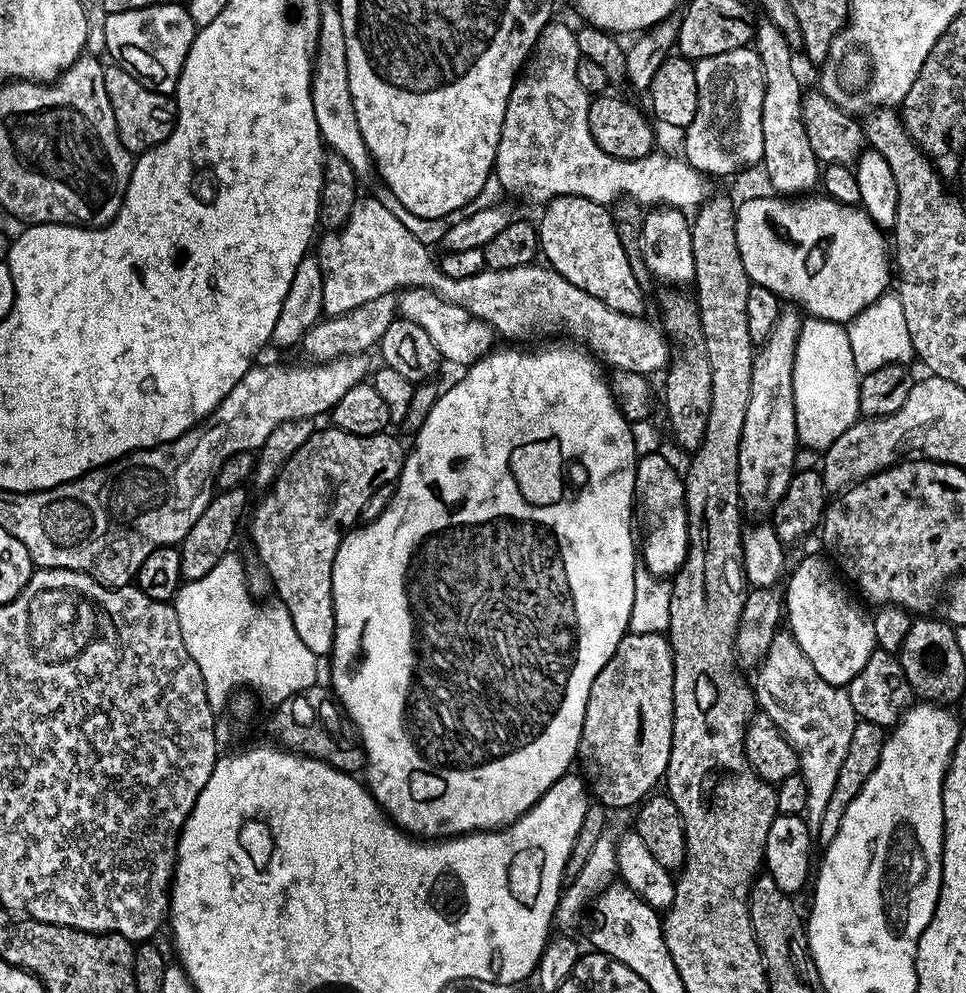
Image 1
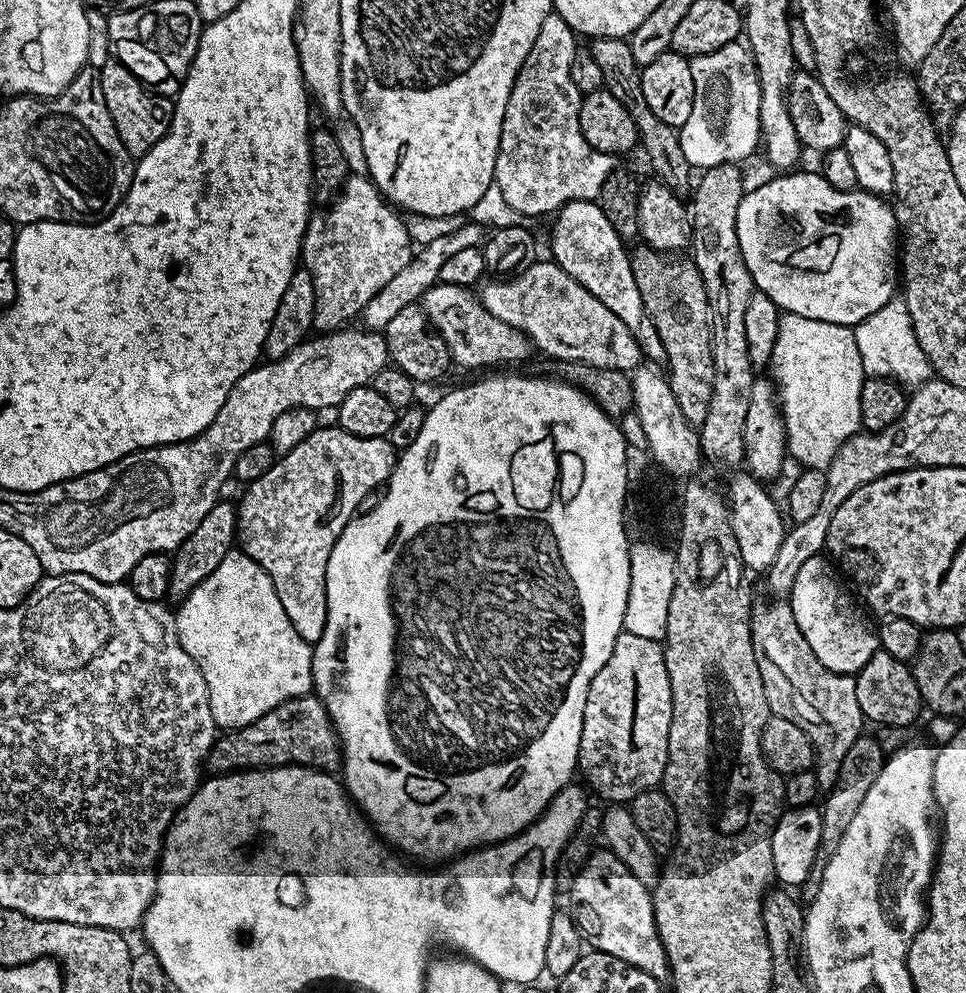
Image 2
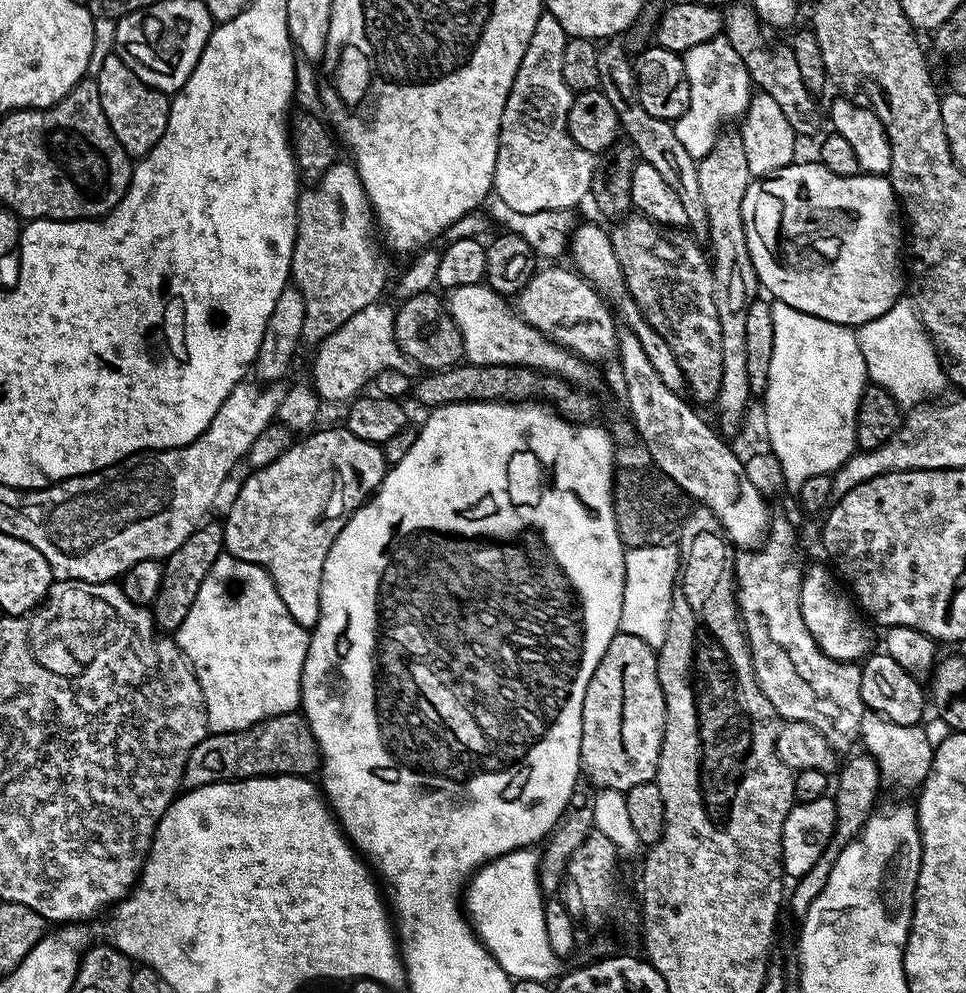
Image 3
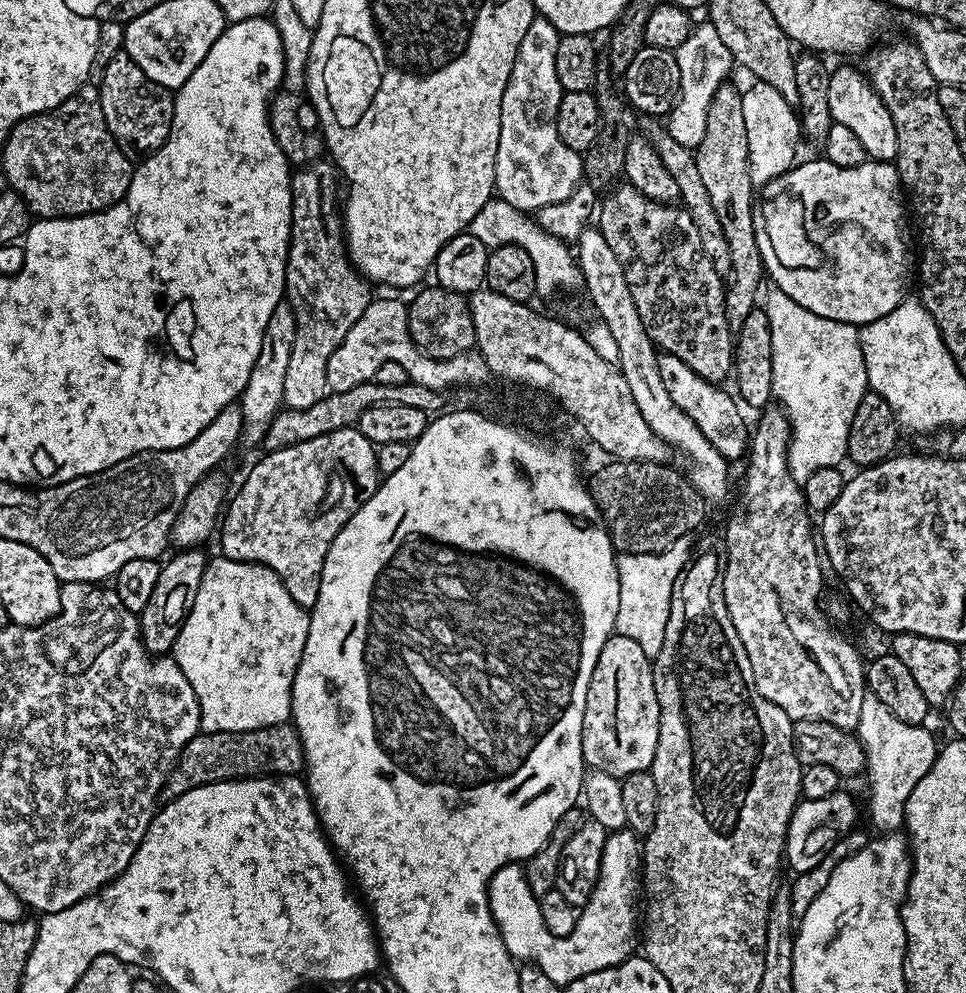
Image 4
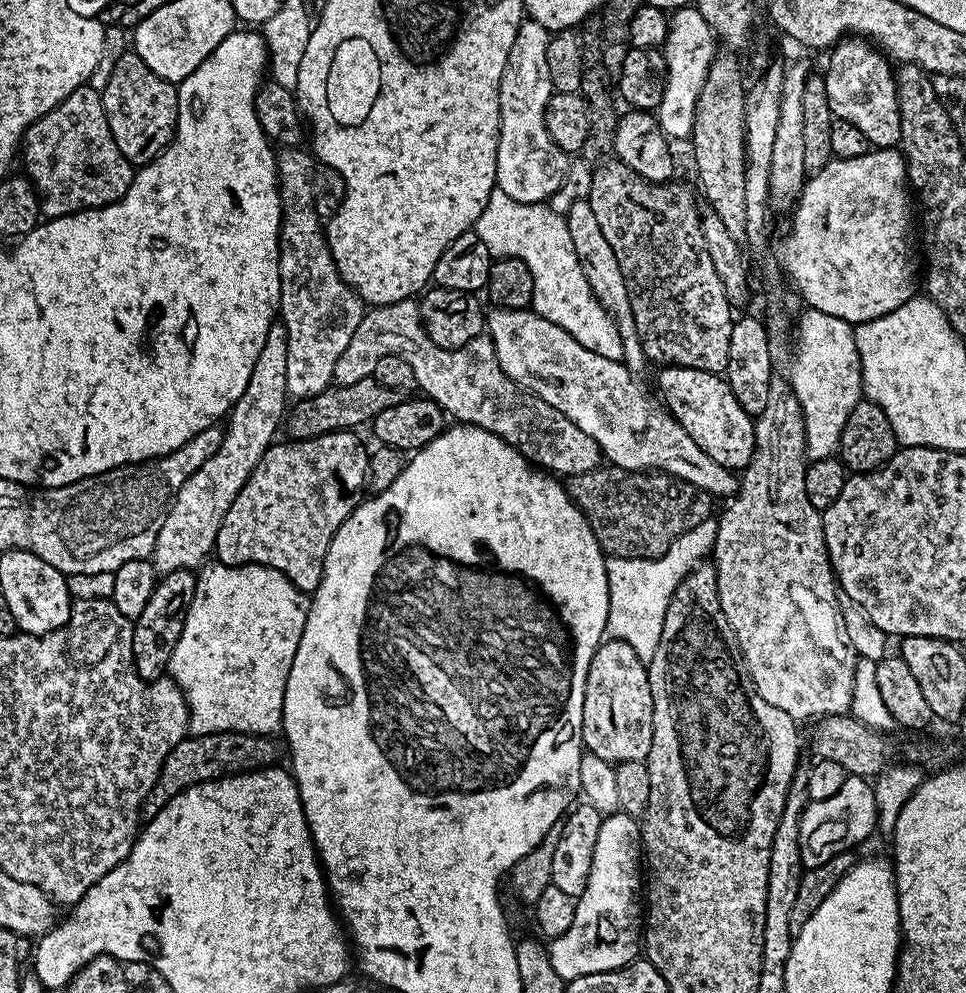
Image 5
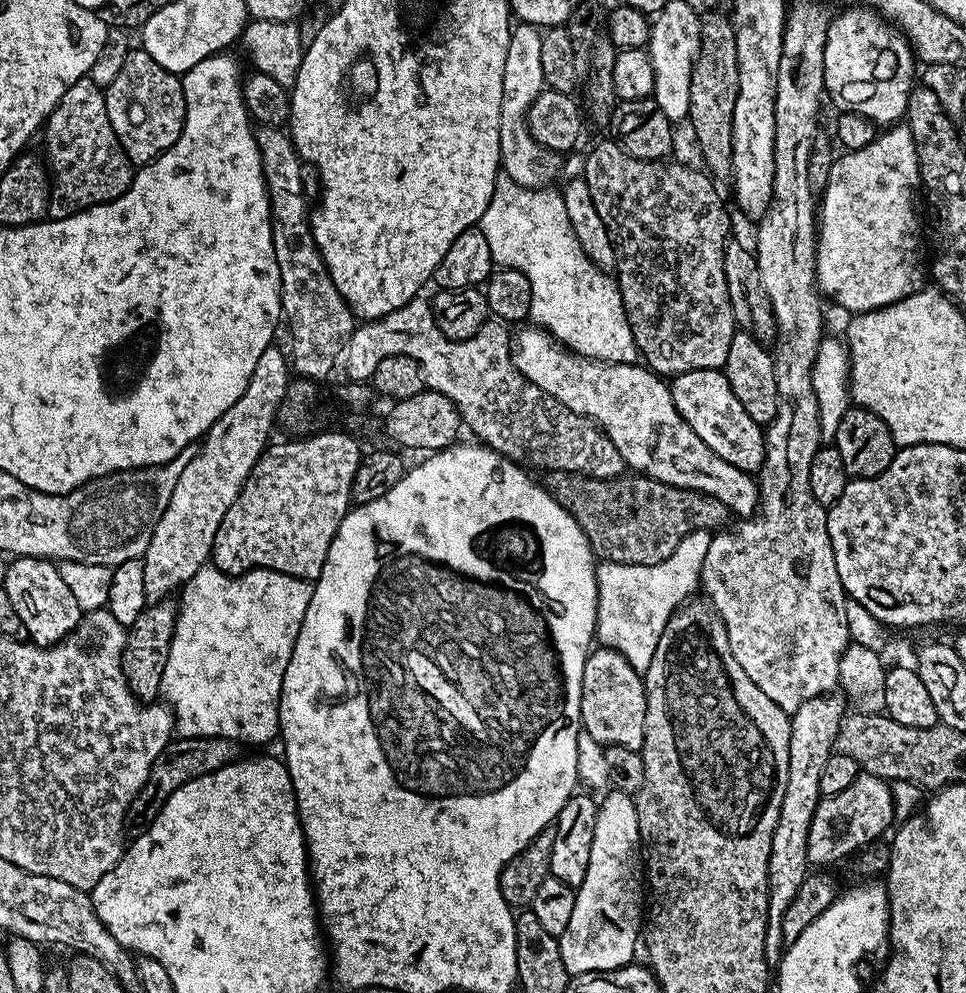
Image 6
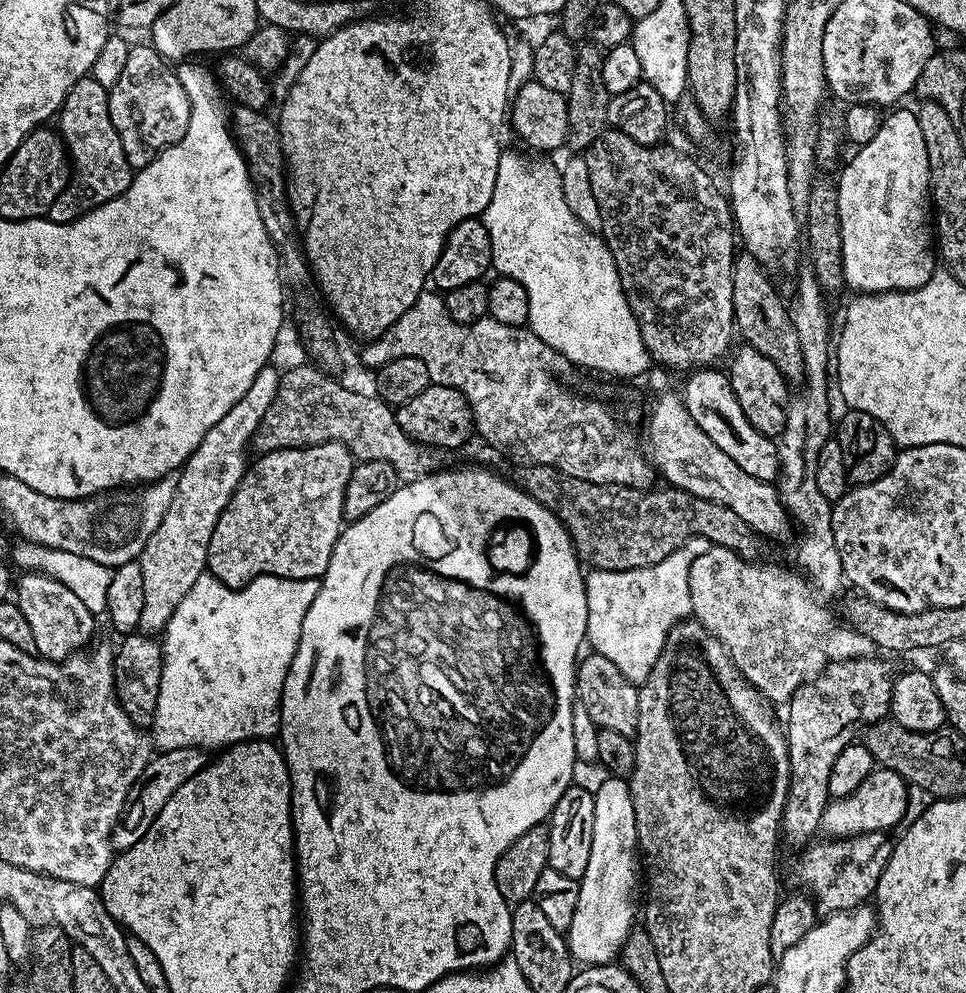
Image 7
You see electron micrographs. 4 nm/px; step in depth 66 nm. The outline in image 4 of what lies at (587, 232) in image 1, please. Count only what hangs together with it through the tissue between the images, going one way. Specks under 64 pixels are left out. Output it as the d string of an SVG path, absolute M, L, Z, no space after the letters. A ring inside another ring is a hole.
M660 352L658 355L658 375L662 377L662 383L666 385L674 406L678 406L682 414L692 419L694 426L706 434L706 442L710 442L710 446L714 446L714 450L718 450L718 454L722 454L725 460L735 462L740 455L741 459L749 451L750 424L744 421L740 413L741 405L731 391L723 392L725 389L721 385L712 384L706 378L694 374L694 370L690 370L682 358L674 358L674 354L669 352Z

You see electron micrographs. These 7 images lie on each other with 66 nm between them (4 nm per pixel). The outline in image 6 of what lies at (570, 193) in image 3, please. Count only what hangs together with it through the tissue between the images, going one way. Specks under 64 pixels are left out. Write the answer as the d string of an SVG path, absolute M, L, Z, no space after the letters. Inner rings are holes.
M517 23L511 32L503 71L502 105L499 111L500 161L503 173L522 188L547 187L561 173L561 155L542 147L532 137L528 126L529 108L545 87L541 38L541 31L535 25Z

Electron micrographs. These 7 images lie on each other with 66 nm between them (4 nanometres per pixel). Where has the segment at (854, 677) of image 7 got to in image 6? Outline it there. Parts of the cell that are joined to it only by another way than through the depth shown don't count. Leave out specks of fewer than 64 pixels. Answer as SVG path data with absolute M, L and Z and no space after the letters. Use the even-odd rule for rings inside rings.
M836 694L815 696L802 702L802 706L798 706L798 710L790 716L790 770L786 770L786 794L782 794L782 810L778 810L778 826L774 826L774 838L770 838L770 862L766 866L766 958L772 966L779 965L780 957L786 951L782 938L782 918L786 918L786 910L790 910L794 894L798 894L802 882L810 875L810 822L814 822L814 810L818 810L822 799L818 782L822 778L822 766L826 766L826 758L830 758L835 749L836 735L846 715L845 701L839 698Z

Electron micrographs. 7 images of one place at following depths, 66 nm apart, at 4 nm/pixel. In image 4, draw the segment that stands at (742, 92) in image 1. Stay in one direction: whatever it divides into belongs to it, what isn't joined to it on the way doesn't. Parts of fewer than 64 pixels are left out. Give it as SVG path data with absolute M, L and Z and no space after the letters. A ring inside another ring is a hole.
M709 22L697 23L682 46L674 51L680 75L680 94L666 117L666 127L670 138L694 150L702 142L702 134L706 134L706 112L710 110L710 102L716 91L729 79L728 71L734 68L734 61L730 50L721 41L721 35Z

